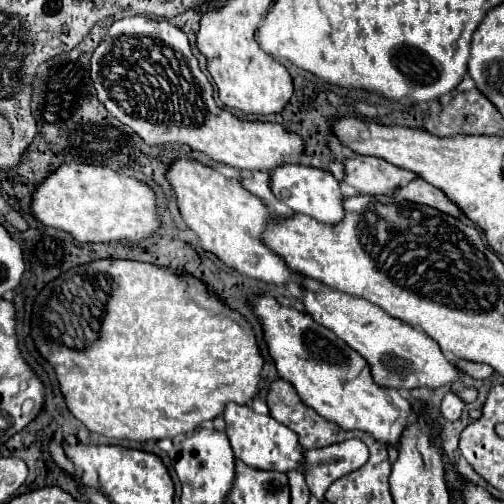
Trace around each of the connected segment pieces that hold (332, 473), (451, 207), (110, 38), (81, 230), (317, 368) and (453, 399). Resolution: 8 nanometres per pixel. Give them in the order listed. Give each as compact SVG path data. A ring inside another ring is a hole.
M353 438L325 448L305 450L305 456L307 456L305 472L307 486L311 488L311 494L317 500L325 500L327 488L335 480L359 470L359 466L367 462L369 450L359 438Z
M413 180L405 186L399 188L399 194L409 200L409 202L417 202L417 204L427 204L427 206L433 206L445 214L451 214L455 218L461 218L463 216L463 210L459 206L455 206L453 200L447 198L447 194L435 186L431 186L429 182L425 180Z
M131 16L113 22L103 44L95 50L91 58L91 80L97 90L99 100L107 106L111 116L119 122L131 126L149 146L159 144L187 144L189 148L207 154L215 162L223 162L243 170L263 170L271 172L283 164L301 164L305 156L303 138L295 132L285 130L275 122L245 122L221 110L213 96L211 84L205 74L199 70L199 62L191 52L187 34L167 20L151 20L141 16Z
M63 164L35 192L31 204L33 216L45 226L53 226L73 234L79 242L143 242L161 228L157 214L157 196L153 188L141 180L123 176L105 166Z
M271 296L251 298L251 304L263 322L269 354L275 360L279 376L293 384L303 404L343 430L365 430L377 442L393 448L401 444L403 432L415 424L417 412L399 390L379 388L369 362L359 352L339 340L329 328L317 324L309 314L281 306Z
M447 392L445 398L443 398L443 402L441 402L441 416L445 420L449 420L449 422L457 422L461 418L463 408L465 408L465 402L459 400L457 394Z

